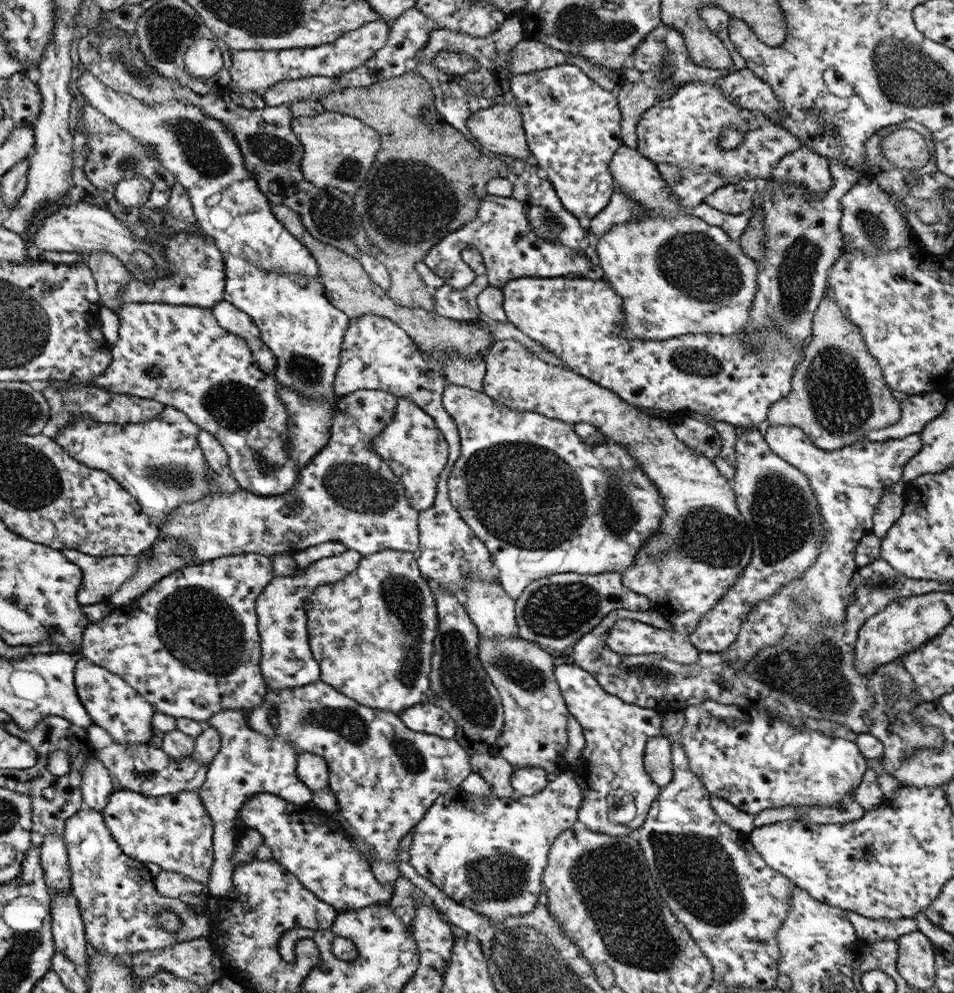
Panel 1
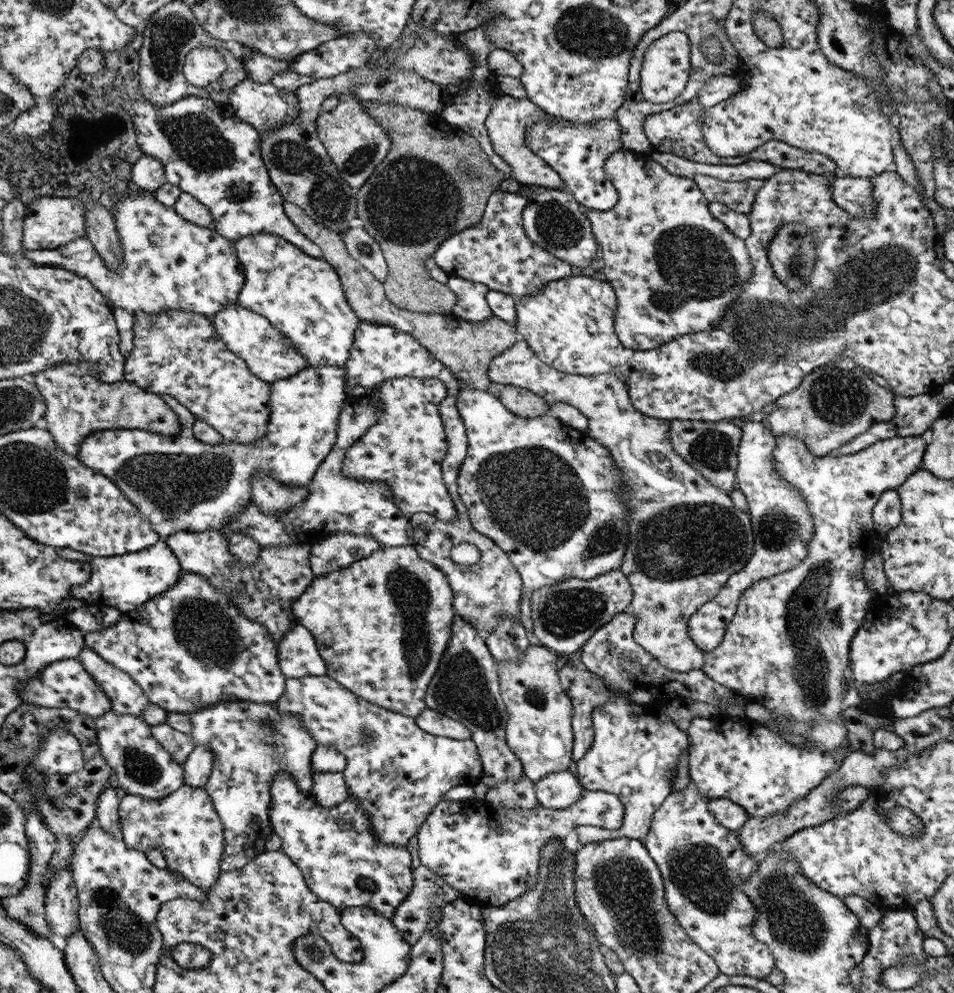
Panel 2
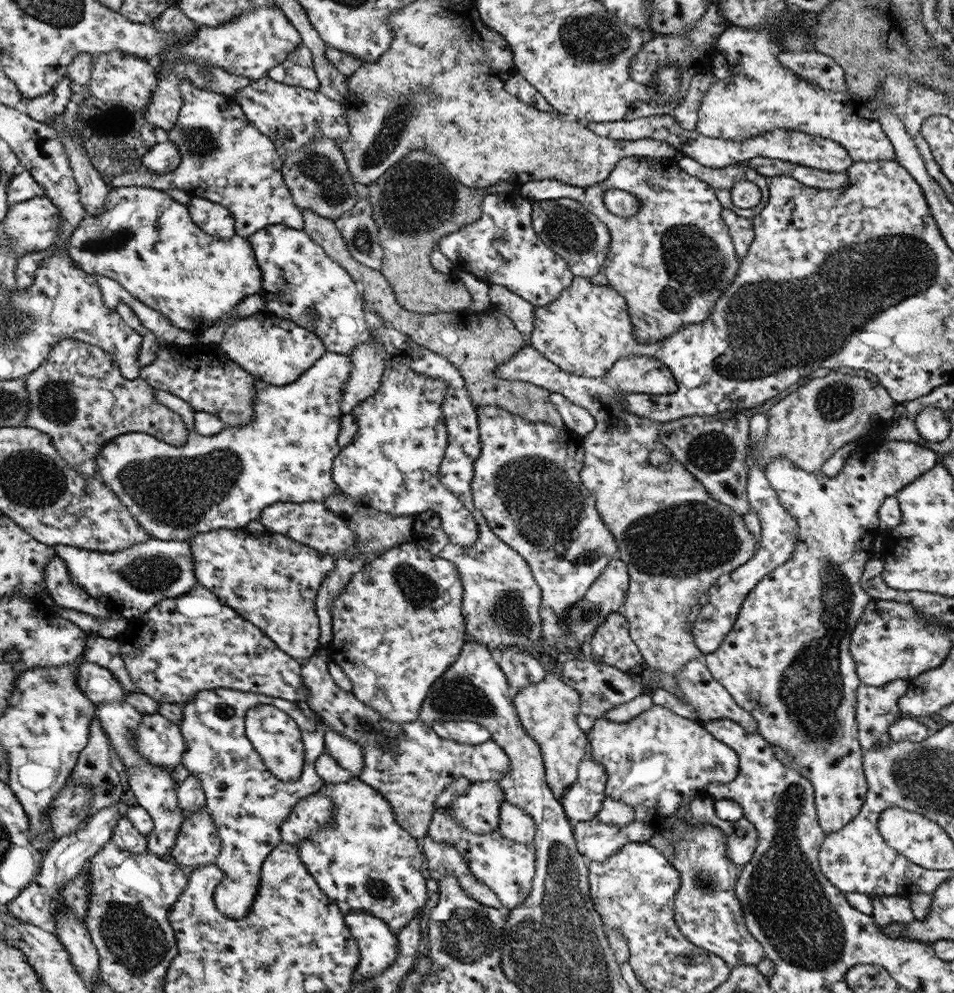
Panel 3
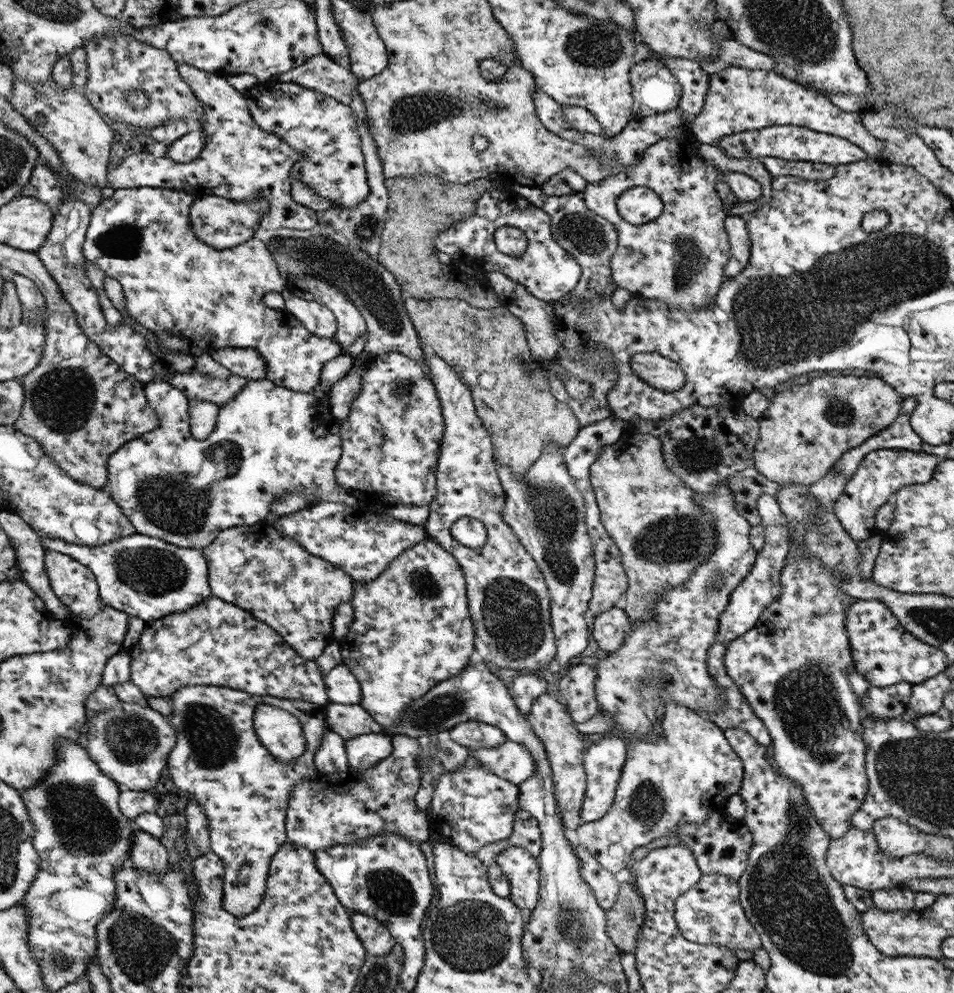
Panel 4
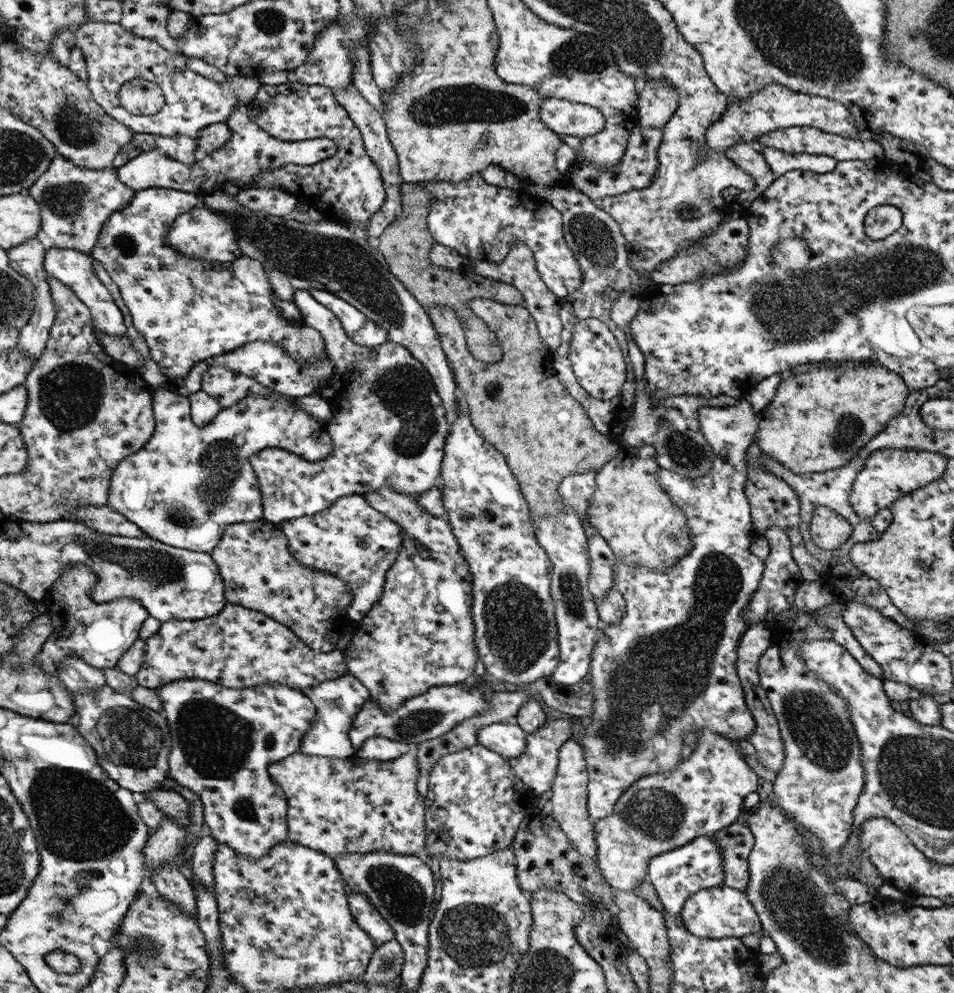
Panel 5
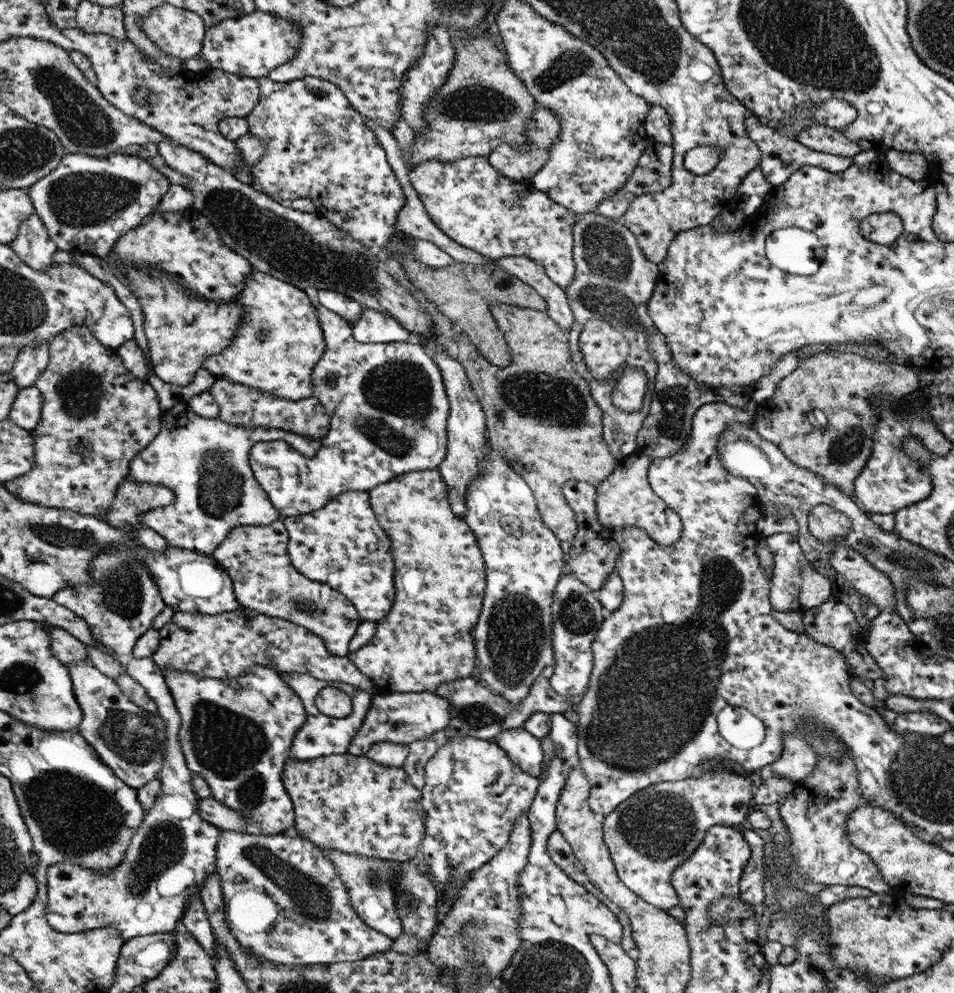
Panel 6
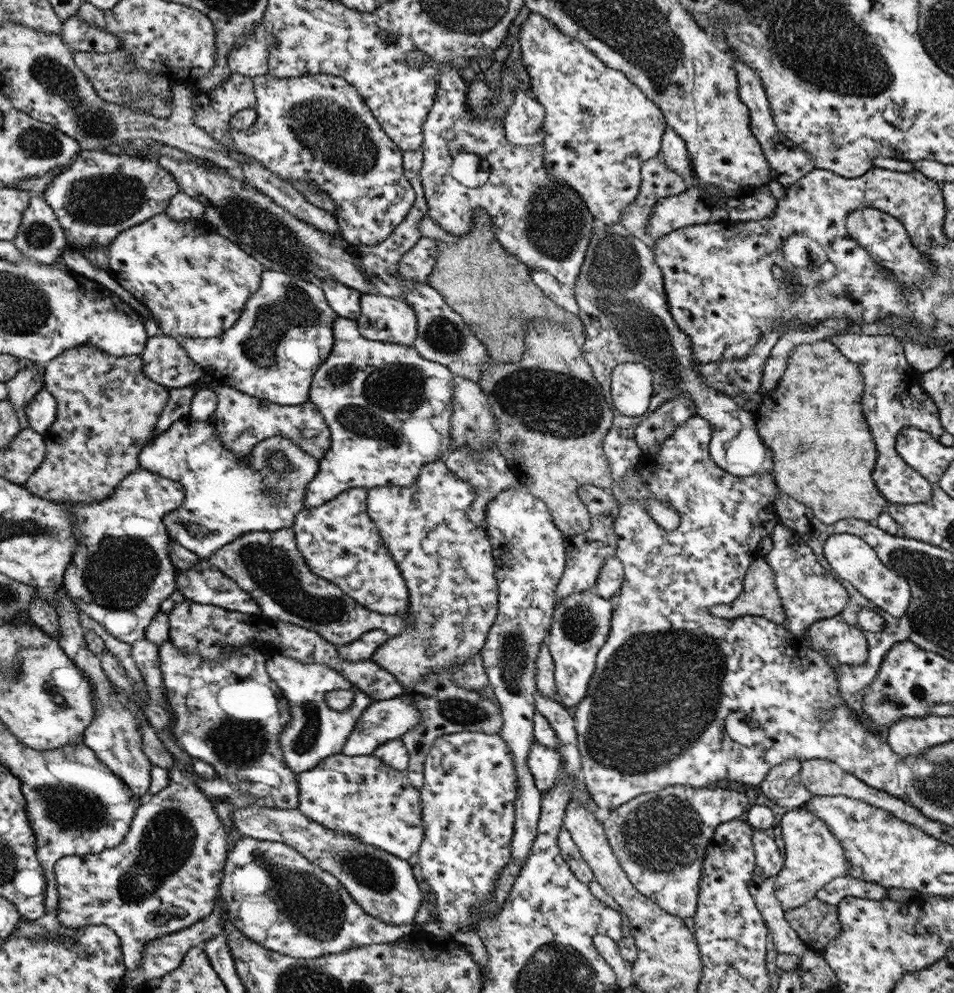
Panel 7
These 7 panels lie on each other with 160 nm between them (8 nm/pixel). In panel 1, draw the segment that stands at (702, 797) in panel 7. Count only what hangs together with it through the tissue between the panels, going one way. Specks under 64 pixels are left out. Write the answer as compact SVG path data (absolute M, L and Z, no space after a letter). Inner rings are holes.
M574 663L558 665L556 673L557 683L569 707L569 714L579 720L586 741L580 765L572 769L580 787L586 793L584 806L578 816L579 827L590 829L592 832L609 833L610 836L629 835L632 830L640 830L648 818L652 804L661 794L661 786L646 773L643 758L647 740L664 736L662 711L628 704L621 697L606 692L593 673L586 672L586 669Z

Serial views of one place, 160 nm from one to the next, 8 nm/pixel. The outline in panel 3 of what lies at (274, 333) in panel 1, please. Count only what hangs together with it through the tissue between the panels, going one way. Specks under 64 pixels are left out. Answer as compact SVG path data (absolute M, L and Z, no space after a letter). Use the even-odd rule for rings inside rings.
M284 225L261 228L256 234L248 237L256 251L256 257L264 271L264 290L258 295L264 303L267 314L291 320L300 328L310 328L324 343L328 352L352 354L358 344L367 340L367 329L364 324L365 301L348 269L332 260L324 249L316 244L303 230L294 230ZM310 308L315 308L317 316L314 322L310 318Z

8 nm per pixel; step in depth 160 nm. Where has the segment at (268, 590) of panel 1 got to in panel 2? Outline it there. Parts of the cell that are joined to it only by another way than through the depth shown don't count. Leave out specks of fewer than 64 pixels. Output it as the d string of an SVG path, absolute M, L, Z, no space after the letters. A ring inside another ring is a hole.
M300 622L284 640L276 641L280 667L288 678L324 676L326 665L320 656L312 633Z

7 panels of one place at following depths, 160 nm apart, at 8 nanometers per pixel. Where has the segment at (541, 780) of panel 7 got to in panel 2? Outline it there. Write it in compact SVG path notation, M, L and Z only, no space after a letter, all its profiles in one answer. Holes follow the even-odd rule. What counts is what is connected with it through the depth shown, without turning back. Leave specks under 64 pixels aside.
M429 706L415 720L422 729L434 736L450 737L454 740L470 739L470 731L461 722L440 714Z

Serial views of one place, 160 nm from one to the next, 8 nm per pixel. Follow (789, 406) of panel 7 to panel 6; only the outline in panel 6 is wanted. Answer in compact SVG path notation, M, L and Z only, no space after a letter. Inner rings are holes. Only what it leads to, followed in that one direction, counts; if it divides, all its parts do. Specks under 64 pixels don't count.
M847 349L817 353L809 358L802 359L798 366L783 378L774 394L756 405L757 419L754 423L756 432L767 441L770 441L782 454L797 464L800 468L809 470L822 477L832 488L854 499L860 511L869 517L872 512L866 511L864 505L855 499L854 481L865 467L871 453L872 436L875 424L879 421L879 406L871 401L871 396L885 394L891 400L899 400L904 395L910 395L920 388L920 377L908 367L890 363L879 363L851 353ZM818 504L808 516L810 534L822 543L834 544L834 541L847 537L851 527L849 517L826 504Z

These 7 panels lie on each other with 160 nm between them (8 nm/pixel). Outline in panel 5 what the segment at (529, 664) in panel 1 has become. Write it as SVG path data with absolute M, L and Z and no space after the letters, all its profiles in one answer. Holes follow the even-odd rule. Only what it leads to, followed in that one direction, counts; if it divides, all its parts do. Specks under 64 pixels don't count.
M571 738L562 744L559 752L560 766L557 776L553 780L550 790L549 814L552 815L566 833L574 848L583 855L593 858L597 862L596 822L589 815L588 782L589 772L585 761L584 749L581 744Z

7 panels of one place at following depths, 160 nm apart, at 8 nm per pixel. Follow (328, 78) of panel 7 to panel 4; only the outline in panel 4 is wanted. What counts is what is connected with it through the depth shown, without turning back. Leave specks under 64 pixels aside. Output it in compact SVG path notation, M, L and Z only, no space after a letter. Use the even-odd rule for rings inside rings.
M271 78L259 81L255 86L244 92L253 120L266 132L281 137L294 151L304 153L304 160L293 164L292 176L313 188L320 196L335 200L336 207L358 207L368 199L372 187L368 183L368 173L365 168L364 150L361 149L361 133L357 126L357 115L350 105L342 104L334 97L326 96L304 85L282 83Z

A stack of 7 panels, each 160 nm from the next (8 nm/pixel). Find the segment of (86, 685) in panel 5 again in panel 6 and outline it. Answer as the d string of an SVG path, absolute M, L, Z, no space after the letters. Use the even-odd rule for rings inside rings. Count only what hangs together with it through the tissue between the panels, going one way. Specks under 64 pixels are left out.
M50 625L49 637L52 638L54 655L62 660L66 668L69 669L78 660L89 658L88 646L65 629Z

